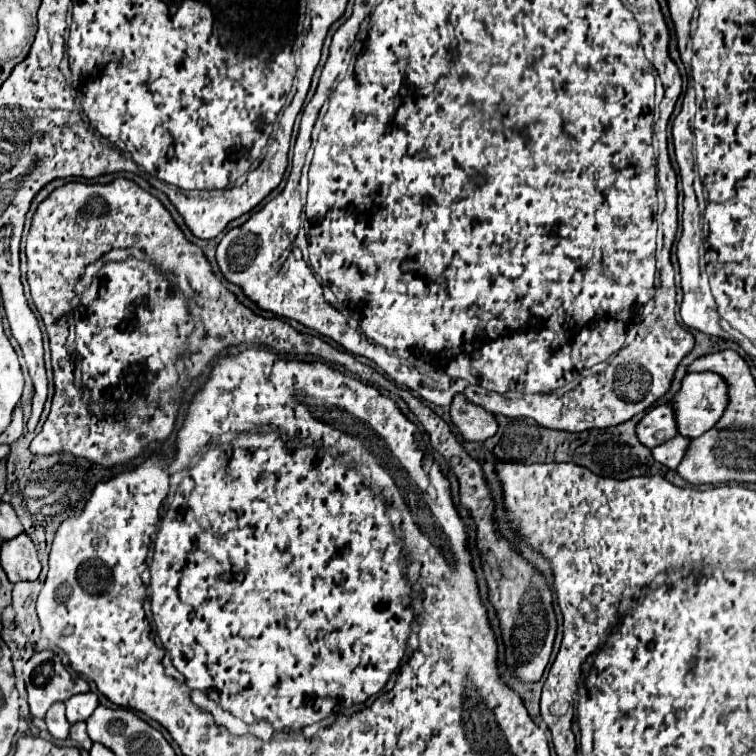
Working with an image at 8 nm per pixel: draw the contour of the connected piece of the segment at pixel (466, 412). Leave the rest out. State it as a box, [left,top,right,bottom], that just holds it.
[450,396,498,442]

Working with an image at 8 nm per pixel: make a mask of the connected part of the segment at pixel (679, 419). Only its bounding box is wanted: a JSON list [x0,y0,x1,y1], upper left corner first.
[670,372,728,438]

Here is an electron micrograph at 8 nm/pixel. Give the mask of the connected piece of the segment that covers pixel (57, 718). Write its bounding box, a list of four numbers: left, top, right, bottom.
[44,702,70,740]

